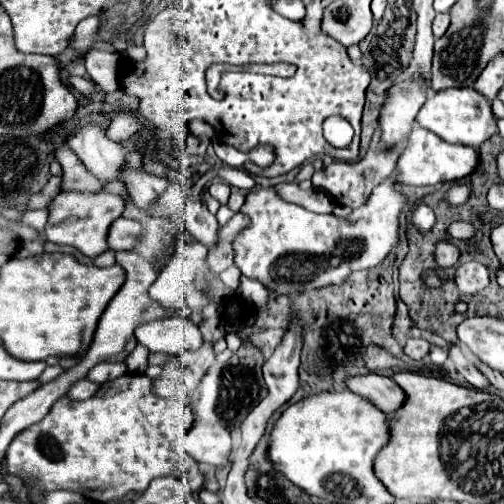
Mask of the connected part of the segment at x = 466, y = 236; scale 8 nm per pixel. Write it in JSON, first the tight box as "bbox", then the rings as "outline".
{"bbox":[449,221,475,242],"outline":[[[456,221],[449,226],[449,234],[451,234],[451,238],[469,242],[471,238],[475,238],[475,226],[471,222]]]}

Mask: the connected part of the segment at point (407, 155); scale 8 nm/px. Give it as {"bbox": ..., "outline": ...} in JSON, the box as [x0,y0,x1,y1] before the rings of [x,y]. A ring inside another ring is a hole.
{"bbox":[393,126,479,186],"outline":[[[415,126],[413,132],[409,134],[405,150],[397,160],[397,170],[393,174],[393,180],[395,184],[401,184],[401,186],[435,186],[443,182],[455,182],[471,174],[477,162],[479,162],[479,156],[475,148],[463,146],[463,144],[449,144],[439,136],[435,136],[433,132]]]}

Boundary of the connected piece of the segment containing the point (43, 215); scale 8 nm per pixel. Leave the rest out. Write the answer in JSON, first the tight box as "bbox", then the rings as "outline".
{"bbox":[21,210,47,232],"outline":[[[29,210],[21,216],[21,224],[25,226],[31,226],[39,232],[43,232],[45,228],[45,222],[47,222],[47,210]]]}

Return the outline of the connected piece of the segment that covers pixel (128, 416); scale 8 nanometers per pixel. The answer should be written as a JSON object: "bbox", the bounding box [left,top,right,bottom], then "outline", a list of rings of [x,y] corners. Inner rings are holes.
{"bbox":[7,374,203,503],"outline":[[[125,374],[99,386],[95,396],[85,402],[59,398],[49,414],[19,432],[7,448],[7,468],[11,474],[25,478],[35,476],[45,490],[69,490],[79,492],[87,500],[97,503],[118,501],[127,492],[145,492],[149,482],[159,476],[177,476],[189,482],[197,492],[203,486],[203,474],[197,462],[179,446],[179,438],[193,424],[193,412],[189,404],[173,398],[159,398],[151,394],[151,378],[143,374]]]}

